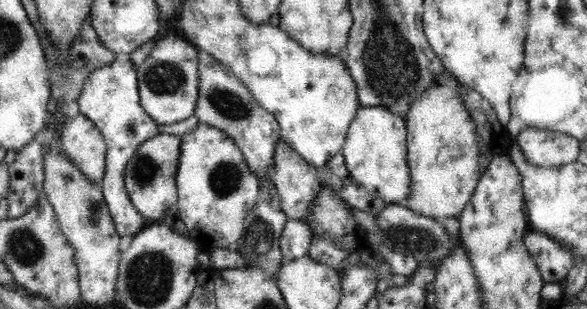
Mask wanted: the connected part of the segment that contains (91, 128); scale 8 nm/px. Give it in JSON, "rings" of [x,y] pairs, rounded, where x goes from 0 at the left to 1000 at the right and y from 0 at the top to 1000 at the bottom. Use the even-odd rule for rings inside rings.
{"rings":[[[141,369],[116,385],[102,430],[109,505],[155,592],[172,592],[181,553],[181,463],[155,388]]]}

